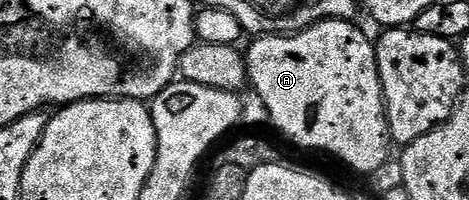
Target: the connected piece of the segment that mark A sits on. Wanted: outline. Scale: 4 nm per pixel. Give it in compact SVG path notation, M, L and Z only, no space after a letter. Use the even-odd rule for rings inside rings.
M333 19L330 21L320 21L317 25L311 25L301 33L289 33L287 35L260 35L249 49L246 49L246 64L248 66L248 79L251 88L256 88L256 93L260 96L260 101L264 104L264 109L268 112L268 117L293 141L296 145L301 145L304 149L321 149L324 153L329 153L332 157L337 157L344 165L349 165L356 173L376 173L384 165L384 160L388 157L388 114L384 108L384 89L380 86L380 72L376 62L376 46L360 29L352 26L353 22L348 19Z

